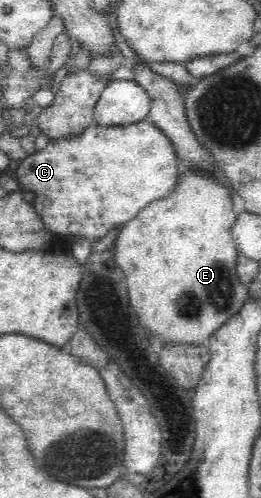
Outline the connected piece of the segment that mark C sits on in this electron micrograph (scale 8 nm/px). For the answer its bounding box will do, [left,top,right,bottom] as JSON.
[16,117,177,243]

